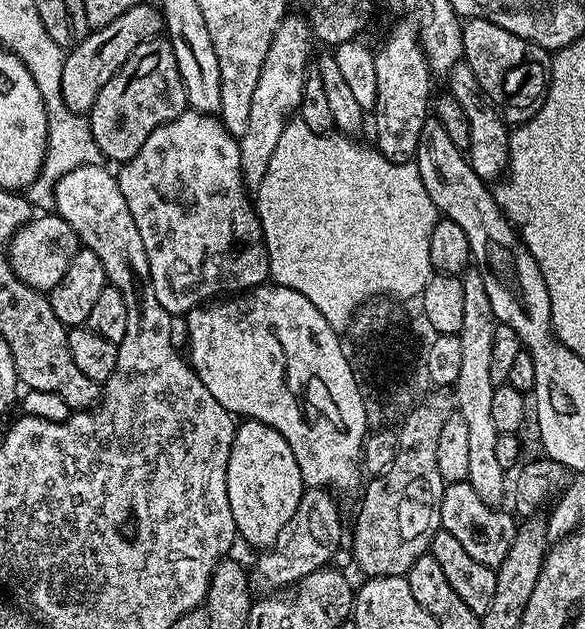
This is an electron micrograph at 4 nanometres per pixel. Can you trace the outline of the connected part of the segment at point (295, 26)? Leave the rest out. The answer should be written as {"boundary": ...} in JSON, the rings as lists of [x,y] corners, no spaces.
{"boundary":[[[285,17],[279,28],[275,28],[267,60],[263,60],[263,72],[259,72],[259,84],[255,84],[255,93],[251,96],[251,116],[247,119],[247,132],[243,132],[243,136],[237,139],[241,175],[246,187],[253,192],[263,184],[263,176],[267,176],[267,164],[271,162],[275,144],[279,144],[279,136],[283,136],[285,123],[292,115],[289,113],[292,110],[294,113],[300,107],[305,76],[311,69],[309,57],[313,54],[315,37],[304,17],[294,17]]]}

